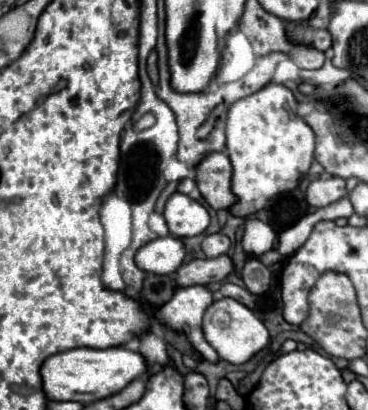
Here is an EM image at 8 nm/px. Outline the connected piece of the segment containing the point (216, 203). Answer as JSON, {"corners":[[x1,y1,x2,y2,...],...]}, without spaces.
{"corners":[[209,153,197,163,195,183,213,209,227,209,235,197,229,189,231,161,225,153]]}

